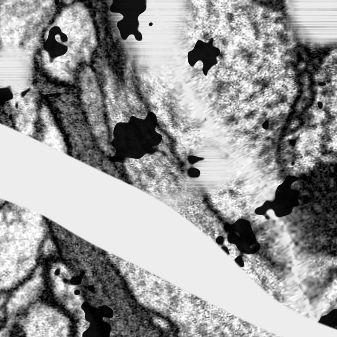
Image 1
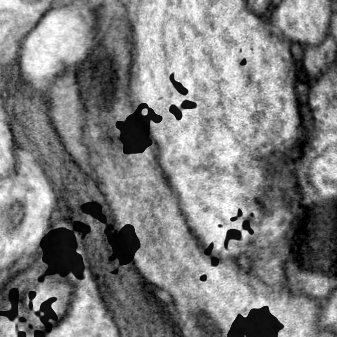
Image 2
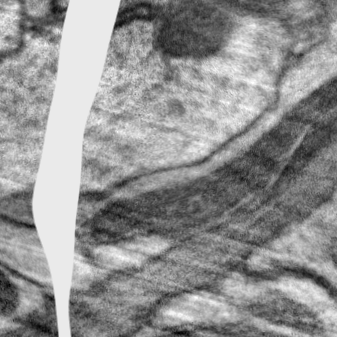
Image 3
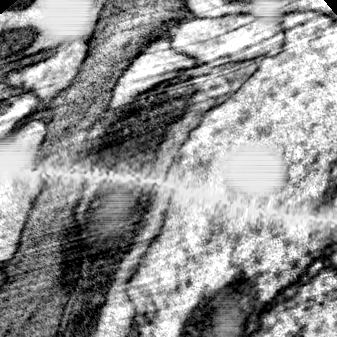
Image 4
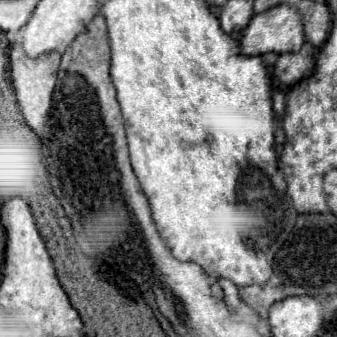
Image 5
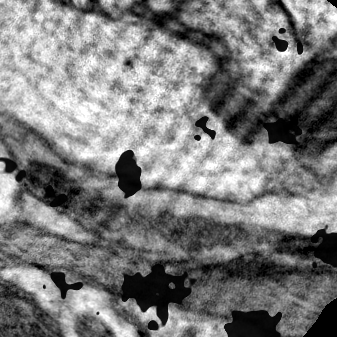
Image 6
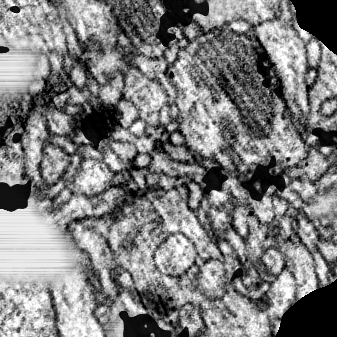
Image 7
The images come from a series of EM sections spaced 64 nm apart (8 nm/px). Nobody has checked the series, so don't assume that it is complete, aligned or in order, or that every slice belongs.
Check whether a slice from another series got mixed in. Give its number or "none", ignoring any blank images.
7

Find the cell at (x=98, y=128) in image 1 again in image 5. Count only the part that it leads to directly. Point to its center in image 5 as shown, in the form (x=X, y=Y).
(x=33, y=79)

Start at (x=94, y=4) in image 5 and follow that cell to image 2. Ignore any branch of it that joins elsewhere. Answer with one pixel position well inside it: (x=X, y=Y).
(x=56, y=46)

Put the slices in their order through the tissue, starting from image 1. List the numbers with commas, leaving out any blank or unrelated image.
1, 2, 6, 3, 4, 5

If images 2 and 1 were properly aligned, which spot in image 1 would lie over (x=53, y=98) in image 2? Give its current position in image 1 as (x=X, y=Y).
(x=77, y=83)

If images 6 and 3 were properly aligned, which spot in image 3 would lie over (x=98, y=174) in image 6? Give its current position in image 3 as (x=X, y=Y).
(x=136, y=181)

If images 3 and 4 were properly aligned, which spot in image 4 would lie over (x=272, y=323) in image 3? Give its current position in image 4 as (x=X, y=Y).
(x=1, y=89)

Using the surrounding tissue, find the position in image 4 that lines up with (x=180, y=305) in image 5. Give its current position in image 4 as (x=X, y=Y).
(x=91, y=318)

